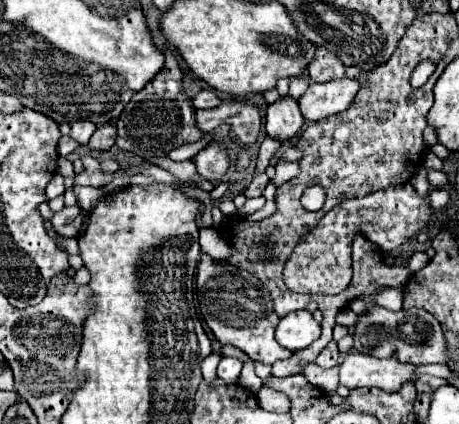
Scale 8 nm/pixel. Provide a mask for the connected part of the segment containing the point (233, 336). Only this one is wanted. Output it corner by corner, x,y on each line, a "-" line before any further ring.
201,254
201,262
197,266
197,296
201,314
221,344
233,344
251,360
263,364
273,364
293,354
275,342
275,326
279,324
279,316
273,310
267,288
247,270
231,266
229,262
213,260
209,254

